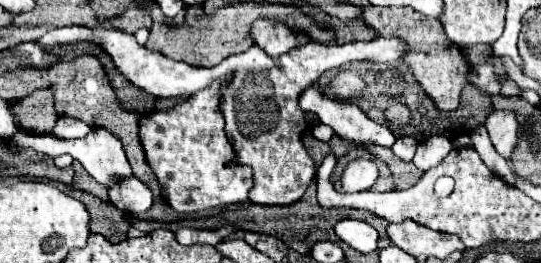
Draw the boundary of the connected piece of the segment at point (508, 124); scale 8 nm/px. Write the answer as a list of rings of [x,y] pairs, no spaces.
[[[497,109],[491,111],[485,127],[489,131],[489,137],[497,149],[499,155],[503,155],[507,159],[507,163],[511,165],[511,155],[513,149],[517,147],[519,139],[523,137],[523,123],[517,123],[517,113],[509,111],[509,109]]]

